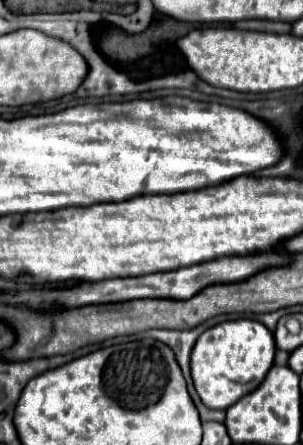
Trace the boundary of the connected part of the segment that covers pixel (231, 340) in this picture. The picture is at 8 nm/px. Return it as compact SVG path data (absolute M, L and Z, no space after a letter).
M237 319L225 321L207 329L193 347L191 353L191 375L201 401L209 409L227 409L239 401L245 393L251 393L261 385L267 371L273 367L277 345L273 331L259 321Z

